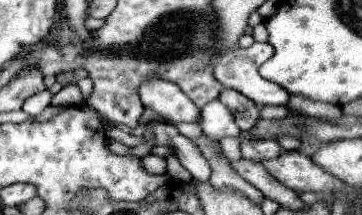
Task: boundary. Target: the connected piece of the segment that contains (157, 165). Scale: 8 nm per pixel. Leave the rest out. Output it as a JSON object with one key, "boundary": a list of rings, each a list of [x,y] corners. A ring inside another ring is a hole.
{"boundary":[[[145,156],[143,166],[151,174],[165,174],[165,160],[161,156]]]}

